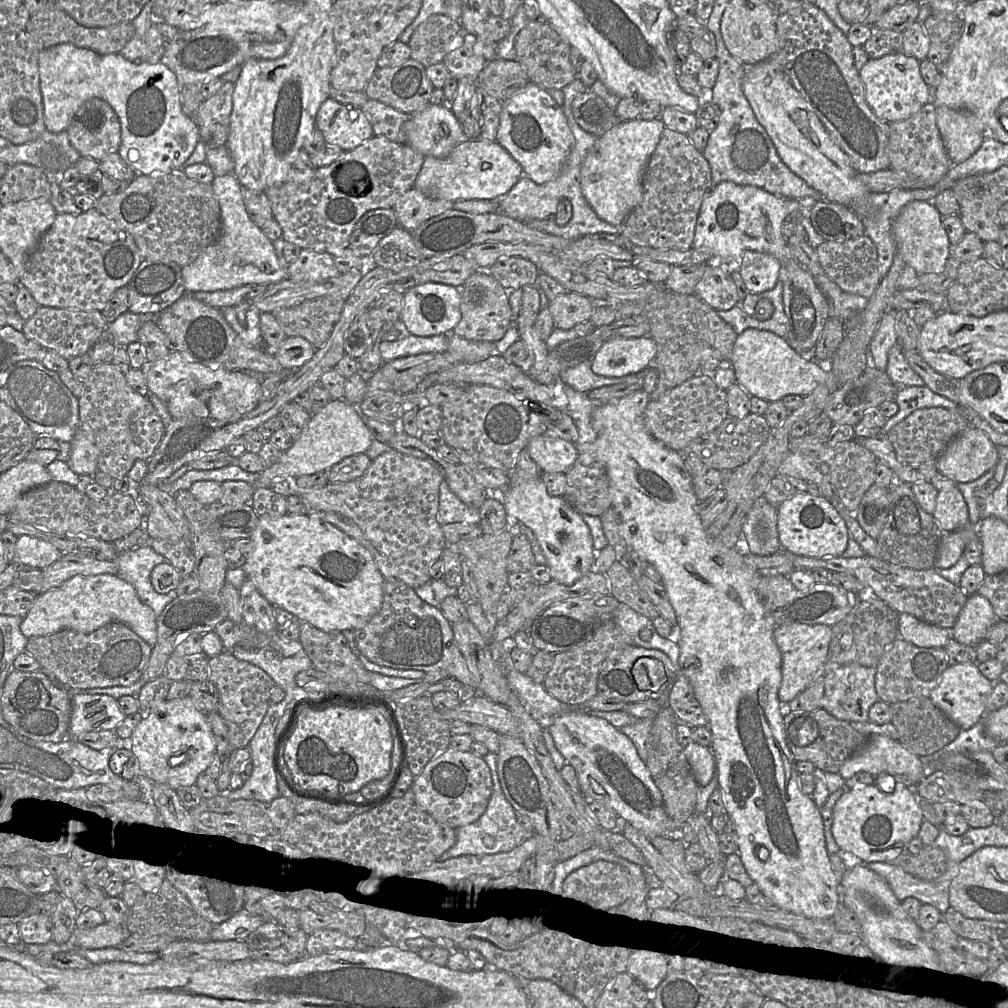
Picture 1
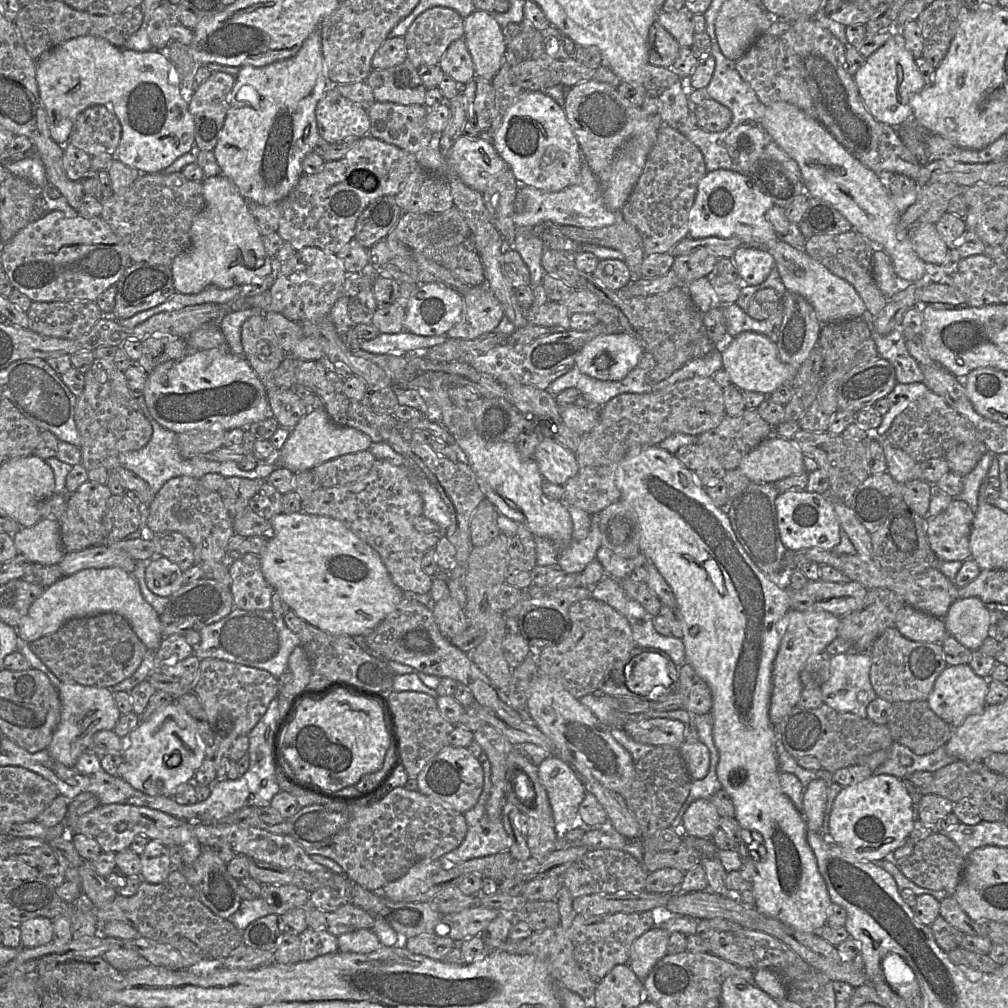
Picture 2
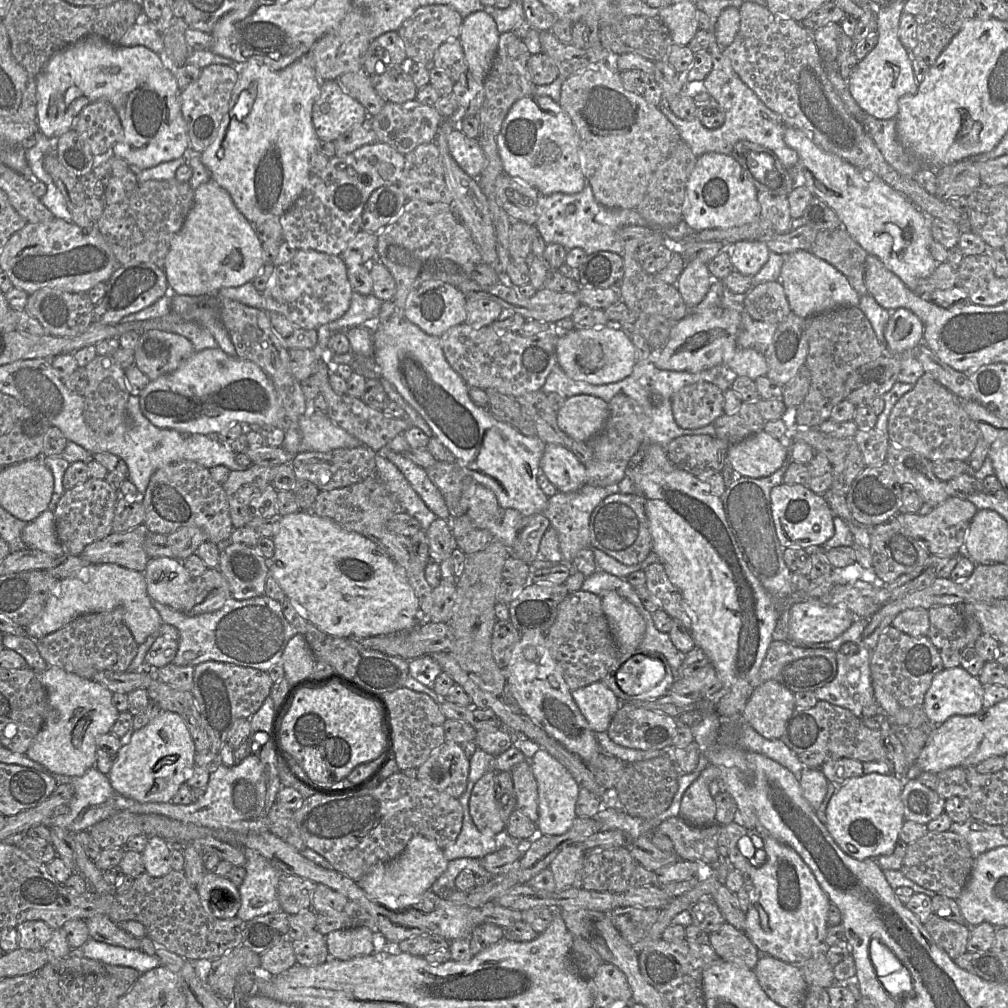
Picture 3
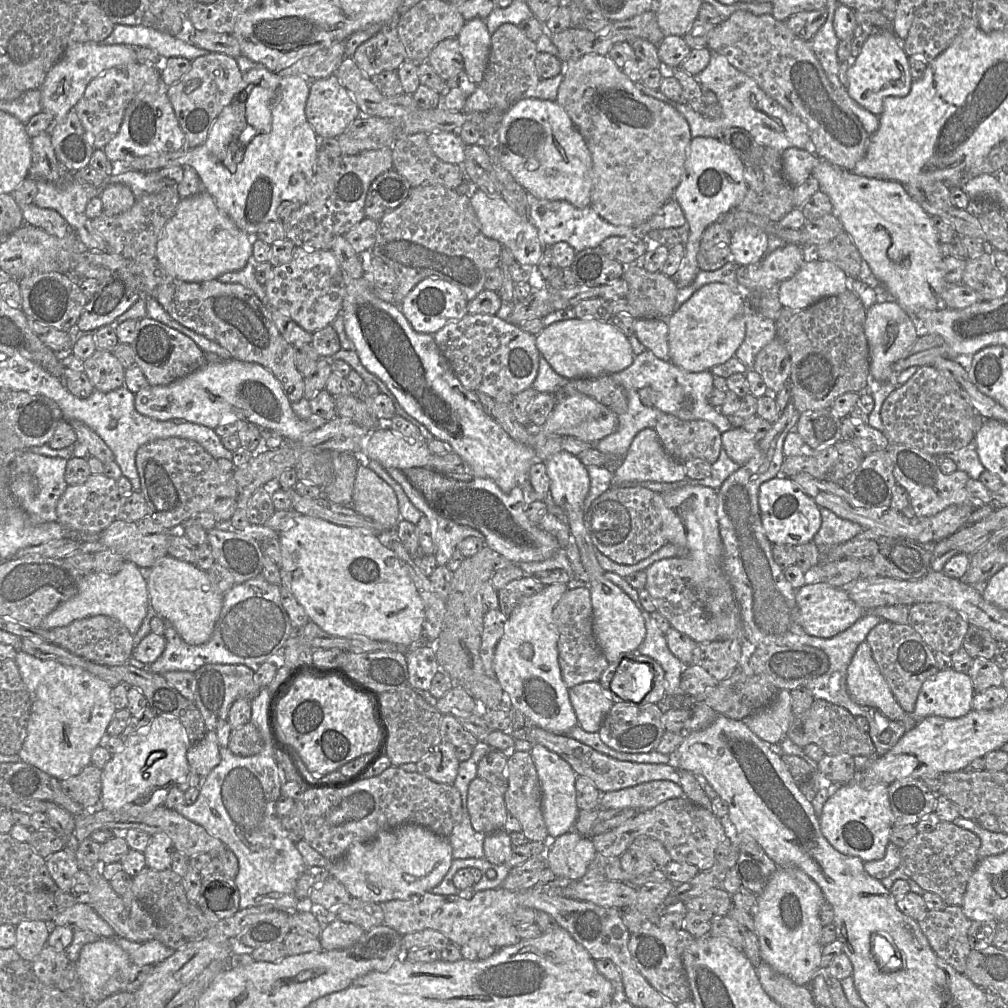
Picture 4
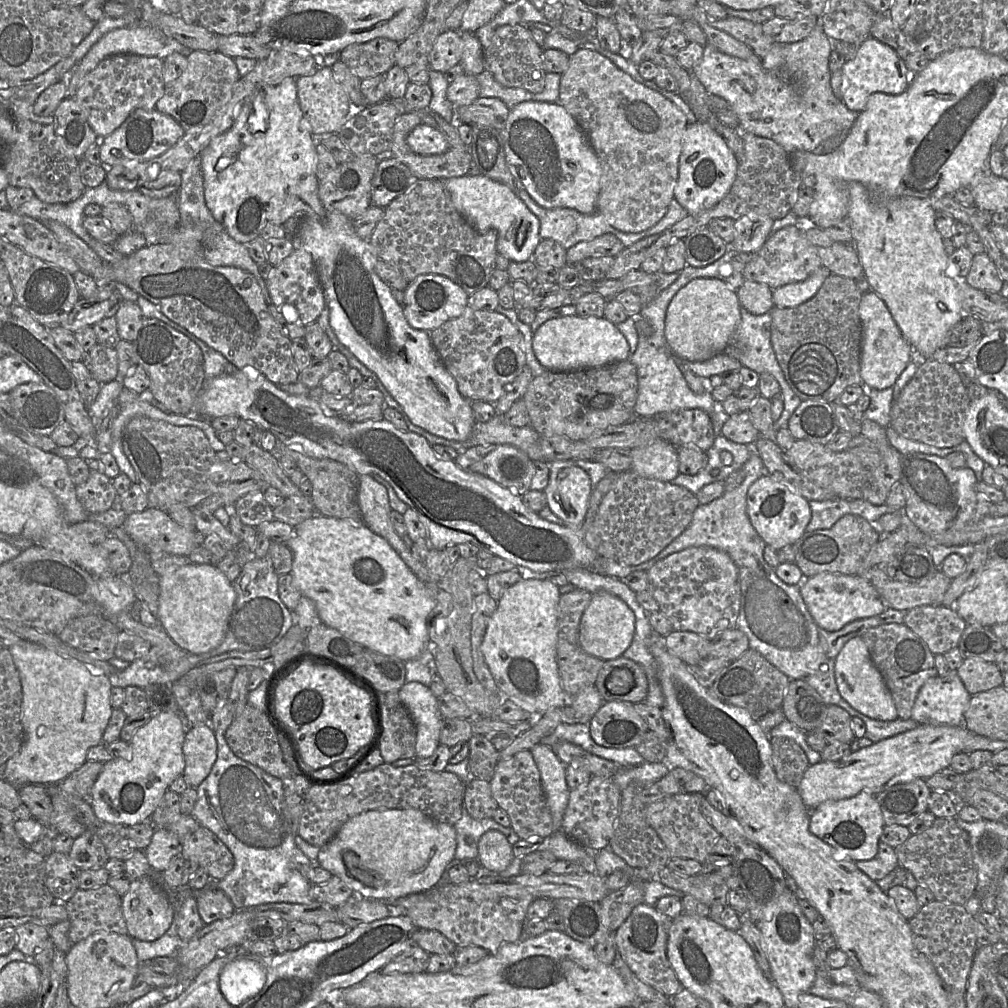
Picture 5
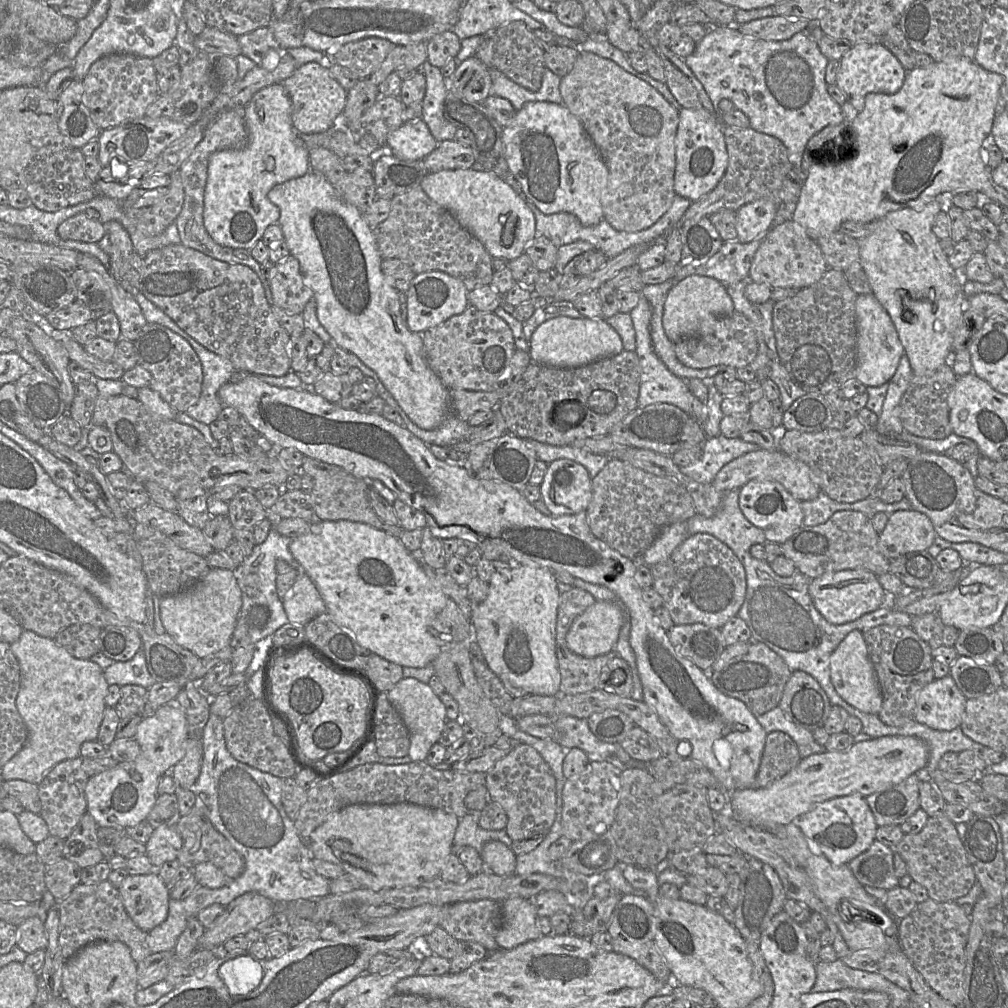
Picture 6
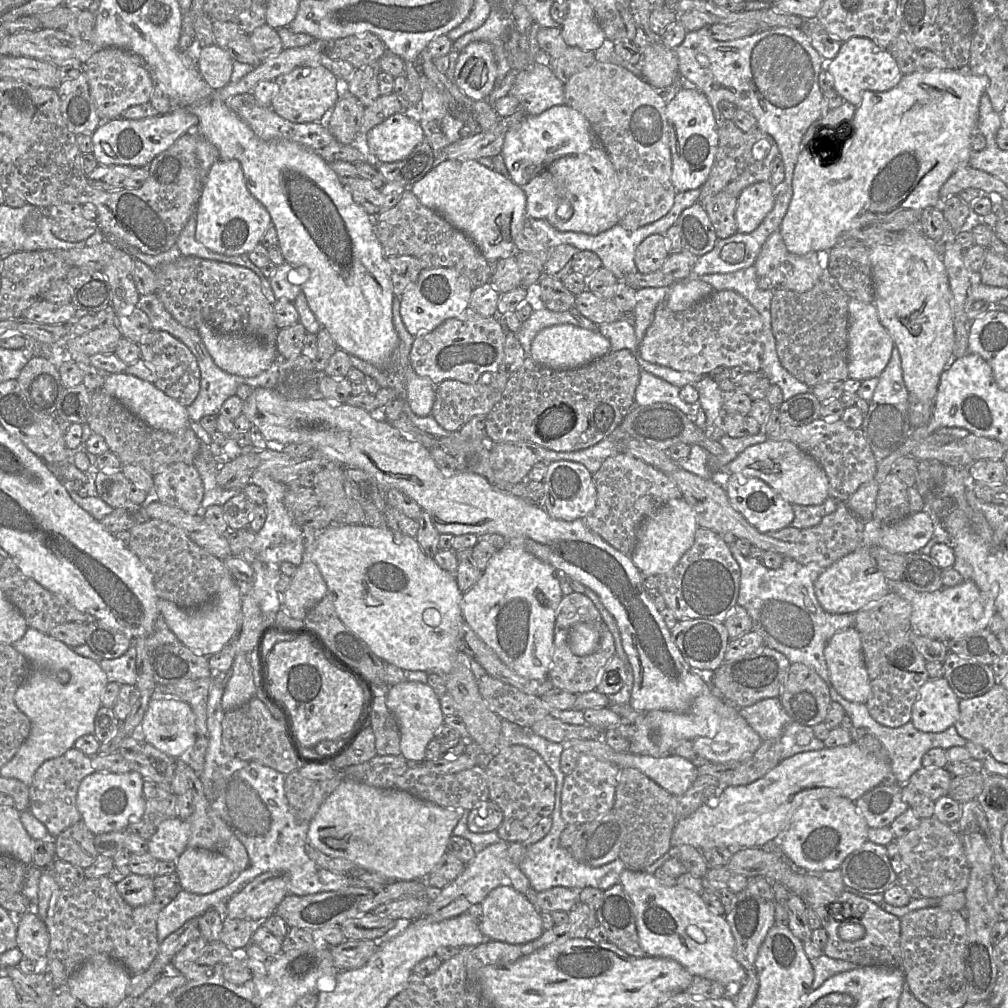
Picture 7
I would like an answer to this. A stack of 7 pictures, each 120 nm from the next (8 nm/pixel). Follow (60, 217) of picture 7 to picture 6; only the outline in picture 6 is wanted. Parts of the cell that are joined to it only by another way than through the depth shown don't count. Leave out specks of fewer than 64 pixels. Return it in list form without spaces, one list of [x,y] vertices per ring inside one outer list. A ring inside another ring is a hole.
[[[82,212],[63,221],[57,233],[63,240],[98,243],[107,232],[99,220],[88,219]]]

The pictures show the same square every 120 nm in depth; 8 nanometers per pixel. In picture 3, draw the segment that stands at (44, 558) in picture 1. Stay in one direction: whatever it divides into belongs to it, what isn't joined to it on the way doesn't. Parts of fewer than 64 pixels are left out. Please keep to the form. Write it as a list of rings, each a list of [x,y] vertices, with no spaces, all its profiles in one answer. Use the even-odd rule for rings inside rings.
[[[49,509],[27,523],[22,530],[21,538],[28,548],[43,551],[53,557],[64,555],[56,535],[54,511]]]

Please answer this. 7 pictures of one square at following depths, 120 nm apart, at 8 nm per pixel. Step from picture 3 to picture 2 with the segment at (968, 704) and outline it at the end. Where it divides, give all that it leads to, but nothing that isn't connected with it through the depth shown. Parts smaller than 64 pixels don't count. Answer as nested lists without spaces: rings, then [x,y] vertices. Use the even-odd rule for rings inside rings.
[[[968,664],[947,665],[936,679],[927,703],[937,716],[953,728],[957,728],[968,716],[985,708],[988,691],[988,680],[978,676]]]

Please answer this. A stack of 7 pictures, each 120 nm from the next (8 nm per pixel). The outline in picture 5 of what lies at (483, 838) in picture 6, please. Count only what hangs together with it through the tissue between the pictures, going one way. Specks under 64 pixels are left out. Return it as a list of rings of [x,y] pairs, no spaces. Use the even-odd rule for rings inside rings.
[[[462,801],[462,816],[454,825],[456,830],[457,860],[478,860],[478,842],[481,836],[489,830],[497,830],[504,834],[511,845],[521,838],[511,827],[505,827],[492,818],[476,820],[472,818]]]

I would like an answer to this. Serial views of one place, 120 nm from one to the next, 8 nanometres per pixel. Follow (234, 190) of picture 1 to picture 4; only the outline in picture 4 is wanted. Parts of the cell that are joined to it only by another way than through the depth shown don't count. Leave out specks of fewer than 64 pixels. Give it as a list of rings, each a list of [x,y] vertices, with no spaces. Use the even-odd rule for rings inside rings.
[[[205,190],[182,199],[174,215],[164,226],[156,244],[156,258],[174,278],[185,282],[203,282],[218,279],[227,272],[239,271],[252,261],[254,237],[239,229],[236,224],[216,205],[213,197]]]

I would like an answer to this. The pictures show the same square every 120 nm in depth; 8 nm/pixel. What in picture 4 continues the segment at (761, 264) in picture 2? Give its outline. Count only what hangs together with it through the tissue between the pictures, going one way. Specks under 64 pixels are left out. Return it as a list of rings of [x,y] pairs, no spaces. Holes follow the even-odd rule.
[[[745,226],[732,234],[732,260],[740,266],[758,262],[768,248],[768,235],[756,226]]]

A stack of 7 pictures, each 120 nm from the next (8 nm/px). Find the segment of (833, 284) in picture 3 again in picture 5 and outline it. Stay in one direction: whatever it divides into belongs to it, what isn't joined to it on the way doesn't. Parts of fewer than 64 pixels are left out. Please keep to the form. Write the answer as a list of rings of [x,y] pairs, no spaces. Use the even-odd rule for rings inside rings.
[[[825,266],[818,268],[807,279],[773,290],[773,304],[778,308],[792,308],[811,299],[832,272]]]

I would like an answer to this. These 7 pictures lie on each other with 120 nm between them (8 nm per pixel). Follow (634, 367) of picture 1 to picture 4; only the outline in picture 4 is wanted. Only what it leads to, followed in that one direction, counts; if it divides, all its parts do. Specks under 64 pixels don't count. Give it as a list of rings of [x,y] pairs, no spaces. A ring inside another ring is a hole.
[[[595,319],[552,323],[536,335],[536,347],[554,371],[567,379],[612,375],[629,367],[635,358],[628,338],[618,327]]]

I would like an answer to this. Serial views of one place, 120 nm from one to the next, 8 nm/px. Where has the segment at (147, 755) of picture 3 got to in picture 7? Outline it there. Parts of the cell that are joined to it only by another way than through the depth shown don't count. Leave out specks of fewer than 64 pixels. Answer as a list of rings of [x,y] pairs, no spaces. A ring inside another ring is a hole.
[[[176,697],[151,699],[140,723],[140,735],[145,742],[172,758],[186,755],[197,737],[195,715],[191,705]],[[94,771],[92,774],[87,775],[82,779],[78,787],[76,797],[77,809],[81,815],[80,820],[85,823],[88,830],[94,835],[122,831],[126,829],[129,824],[140,821],[144,813],[146,801],[142,790],[143,782],[143,777],[136,771],[130,771],[122,774]]]

